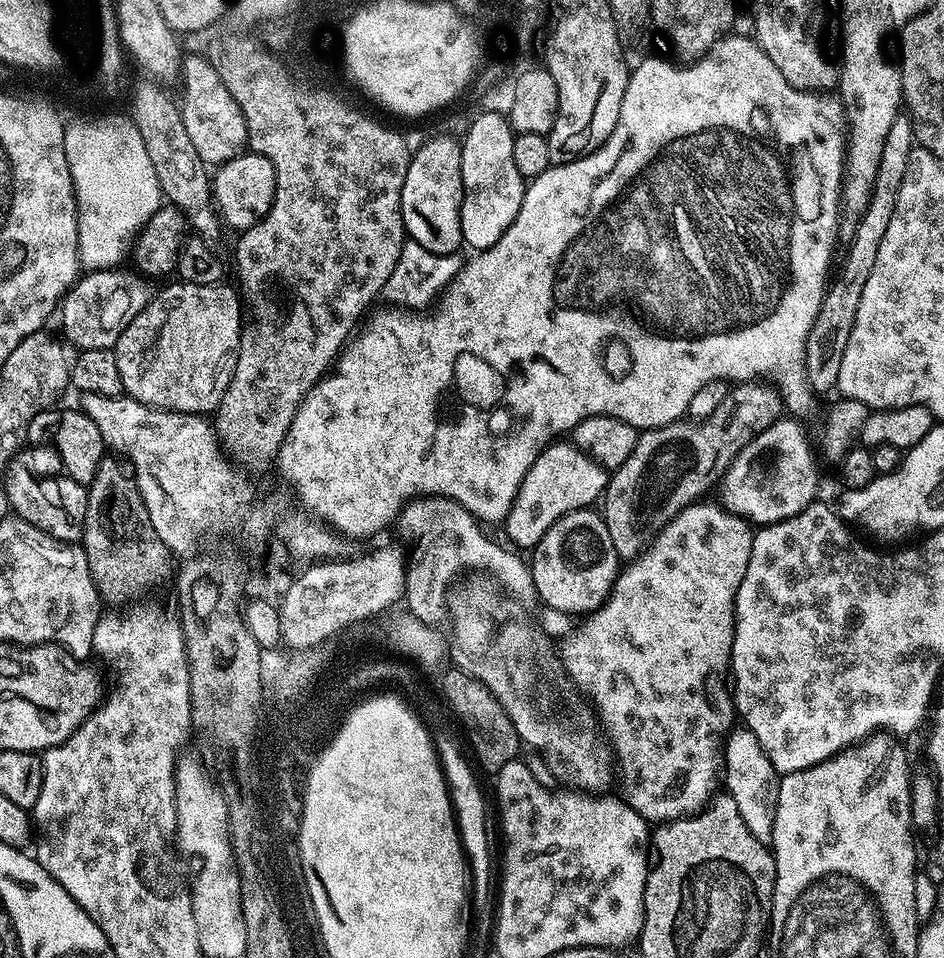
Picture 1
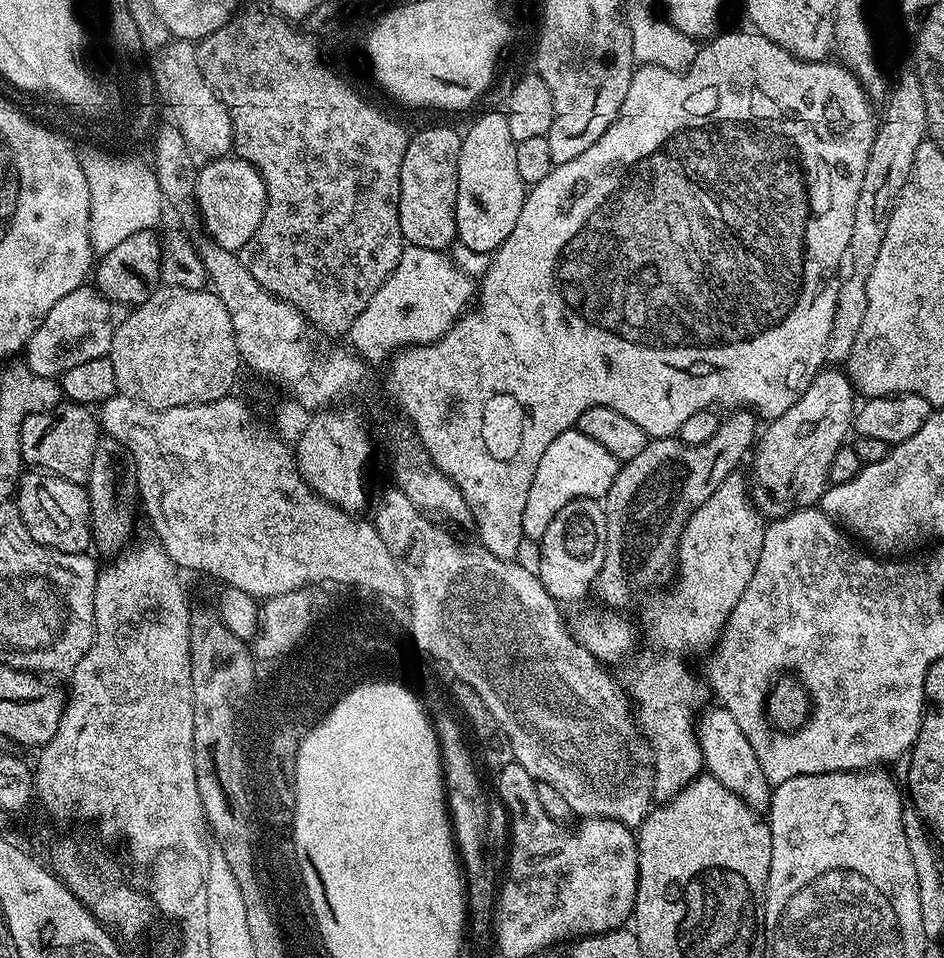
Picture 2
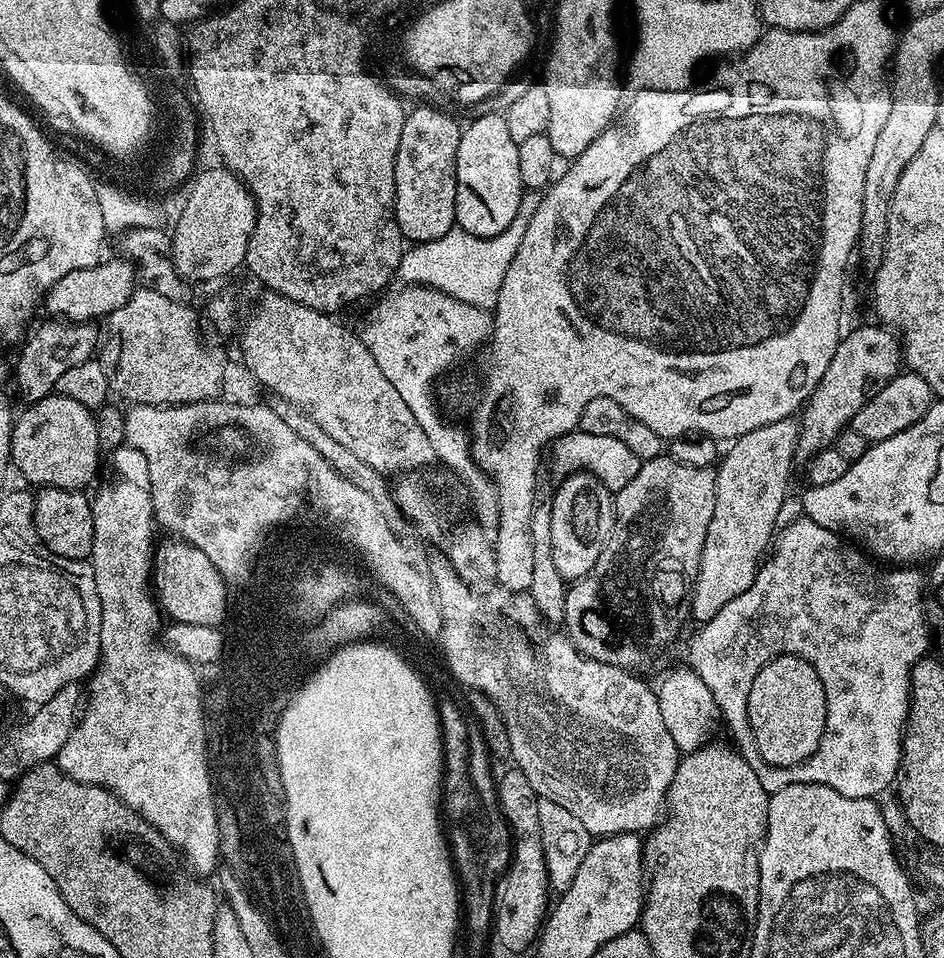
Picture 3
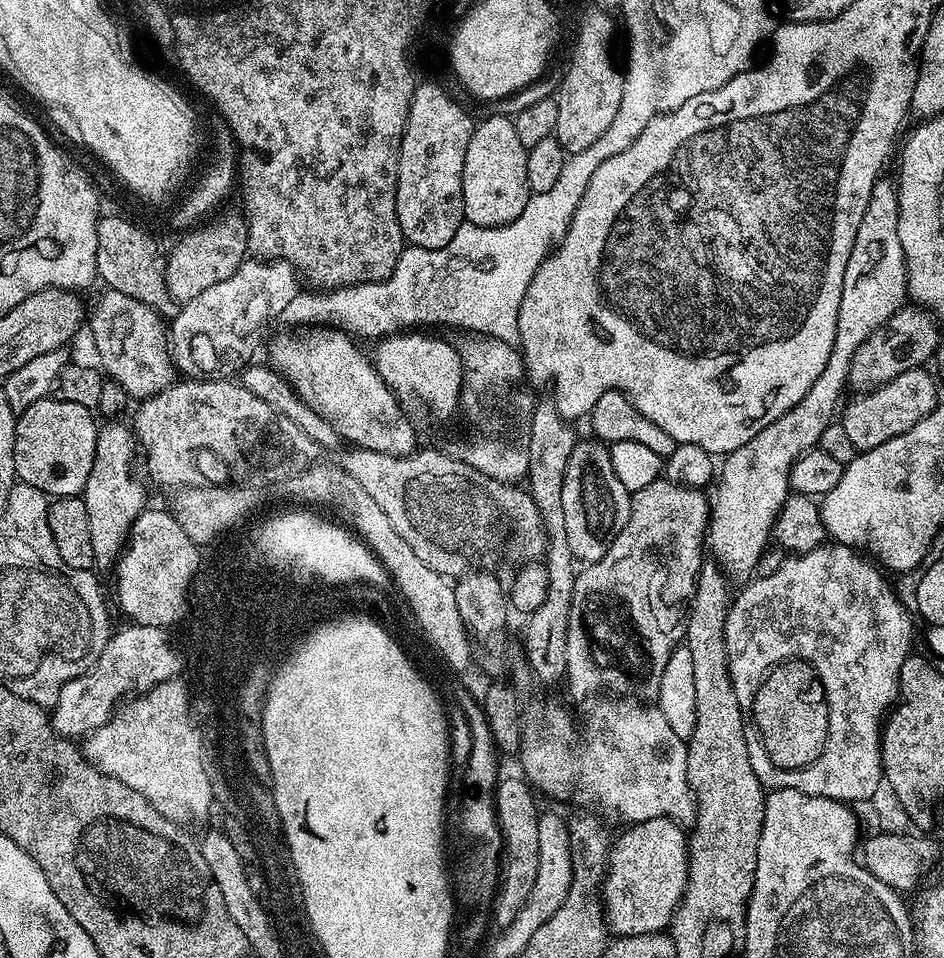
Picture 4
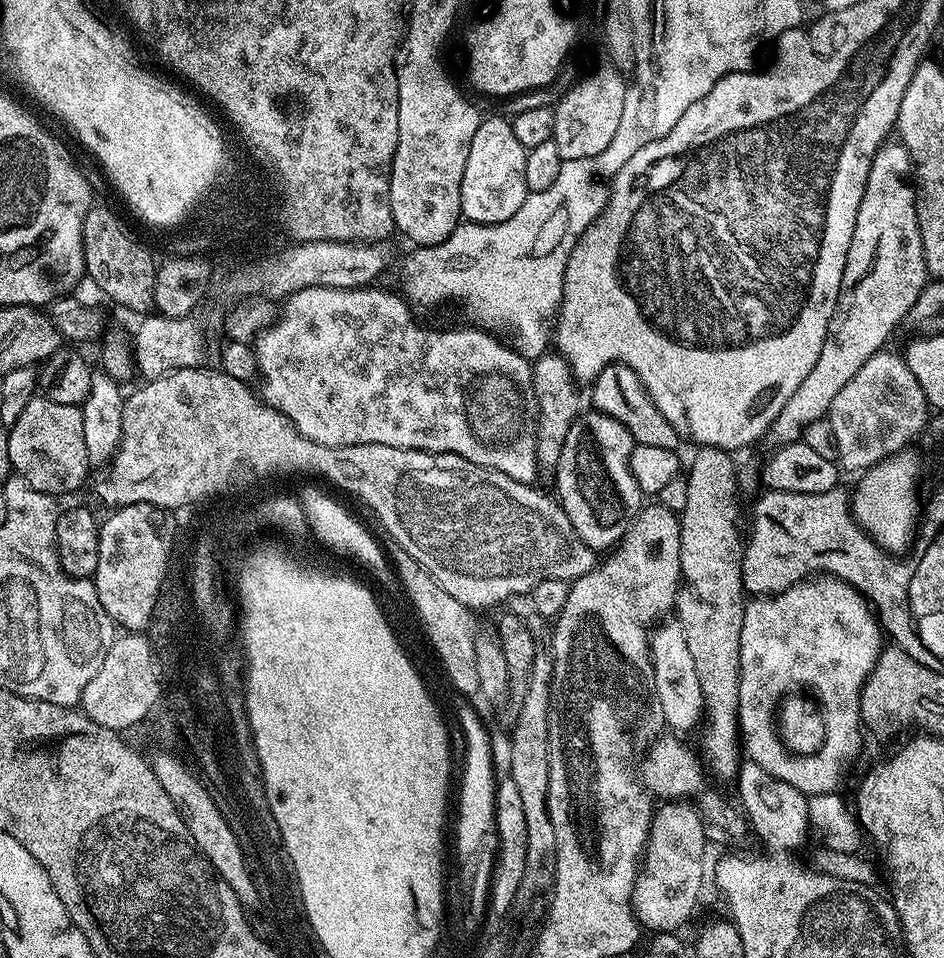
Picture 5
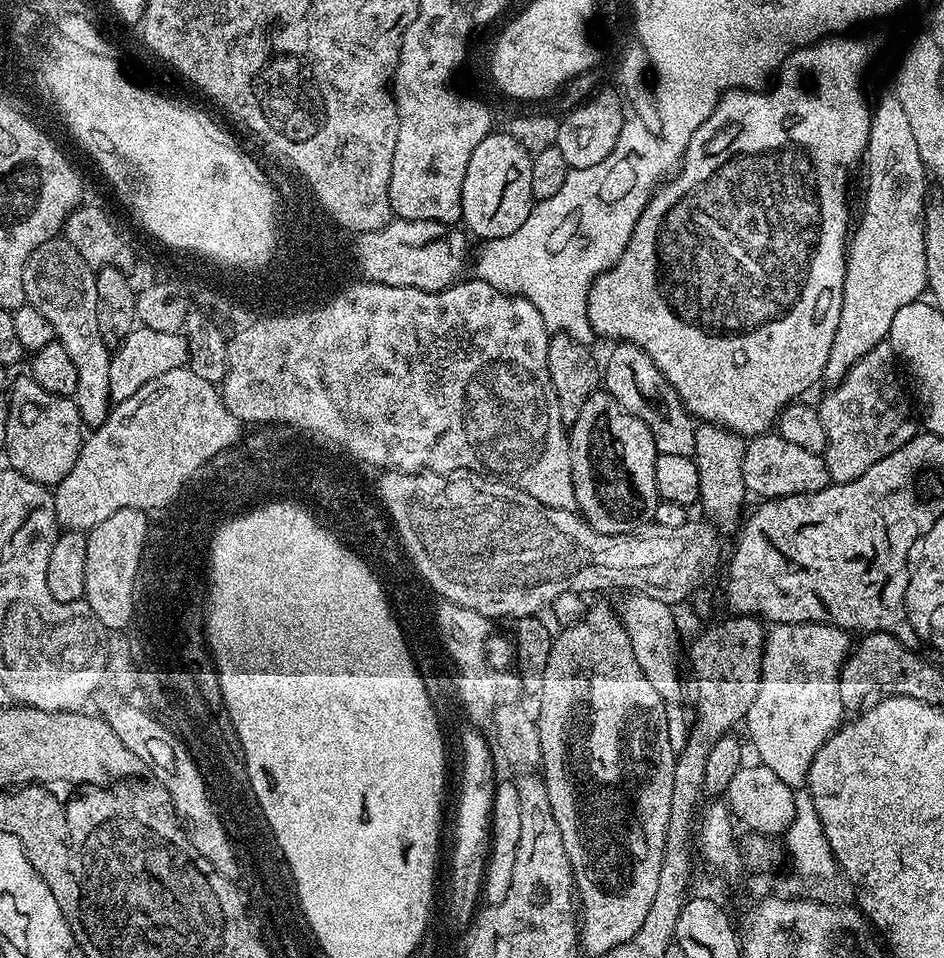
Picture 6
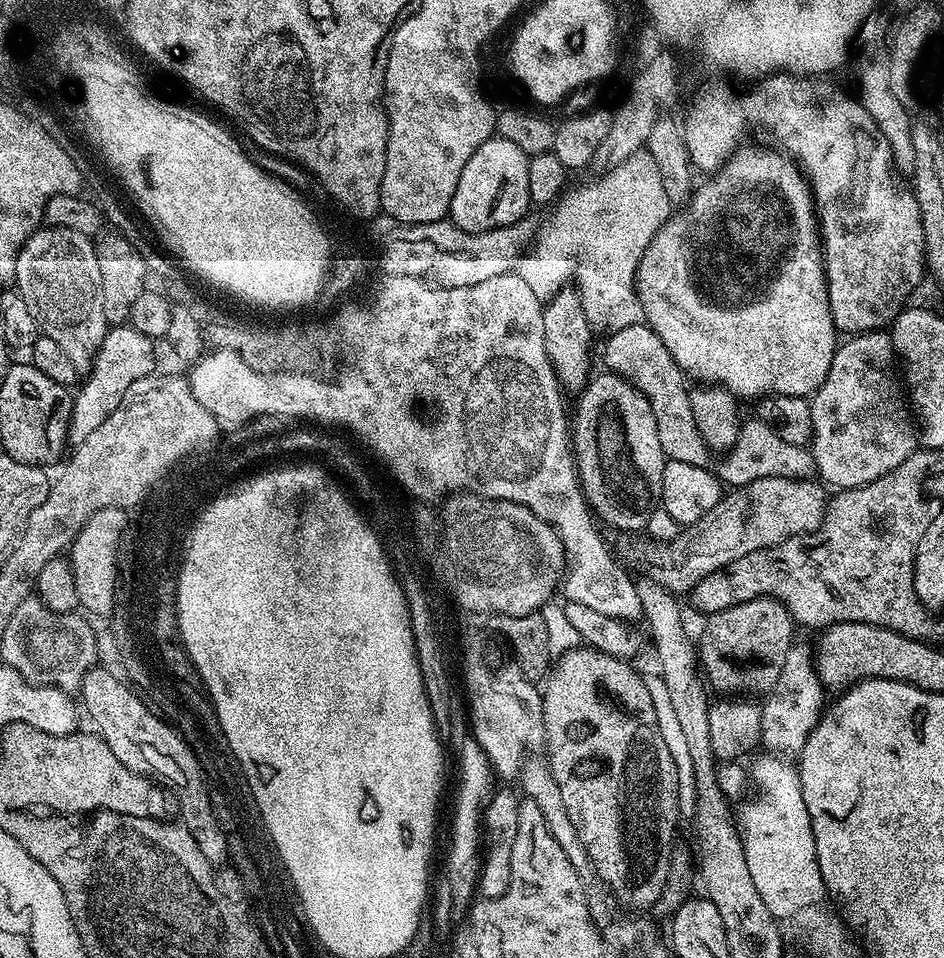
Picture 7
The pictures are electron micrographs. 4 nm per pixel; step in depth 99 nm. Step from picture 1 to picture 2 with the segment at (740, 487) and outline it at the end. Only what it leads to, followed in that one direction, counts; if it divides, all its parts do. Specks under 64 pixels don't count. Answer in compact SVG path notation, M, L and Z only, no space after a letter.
M828 371L832 372L817 372L802 398L798 398L786 414L775 417L765 432L763 429L759 433L750 456L750 495L765 517L785 516L794 510L819 505L825 488L829 487L830 462L834 462L834 454L845 447L848 432L850 436L858 393L843 371Z

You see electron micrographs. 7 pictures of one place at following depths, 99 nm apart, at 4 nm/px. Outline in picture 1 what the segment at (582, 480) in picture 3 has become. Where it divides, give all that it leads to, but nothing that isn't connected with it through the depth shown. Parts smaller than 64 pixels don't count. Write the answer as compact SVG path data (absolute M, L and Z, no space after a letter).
M579 508L577 512L566 514L546 530L546 534L531 549L530 567L532 581L536 587L537 597L549 608L560 610L569 614L587 614L595 612L608 595L612 593L612 584L622 568L621 557L618 555L614 542L610 538L610 530L606 530L606 522L599 511Z

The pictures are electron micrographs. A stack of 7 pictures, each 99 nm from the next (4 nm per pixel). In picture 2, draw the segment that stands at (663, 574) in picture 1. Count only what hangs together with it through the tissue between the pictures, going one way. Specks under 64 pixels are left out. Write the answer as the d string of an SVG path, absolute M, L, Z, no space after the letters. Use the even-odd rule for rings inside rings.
M731 472L728 480L690 514L676 548L678 567L671 581L672 589L661 596L653 595L644 610L645 630L652 632L666 652L707 653L724 633L738 598L746 594L746 586L754 578L766 520L753 504L749 481L742 473ZM660 660L634 673L632 685L629 683L626 691L634 705L634 719L652 748L652 795L660 802L674 798L674 794L701 775L704 768L702 750L696 737L696 719L701 709L709 703L710 689L682 661Z

